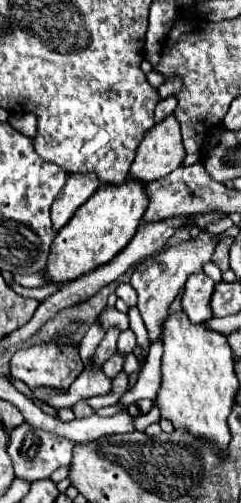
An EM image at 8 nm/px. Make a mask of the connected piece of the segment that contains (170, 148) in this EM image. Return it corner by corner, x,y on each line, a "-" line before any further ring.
171,114
159,124
155,124
149,132
145,132
129,176
143,182
159,180
161,176
179,168
183,160
185,148
181,140
181,128
177,118

